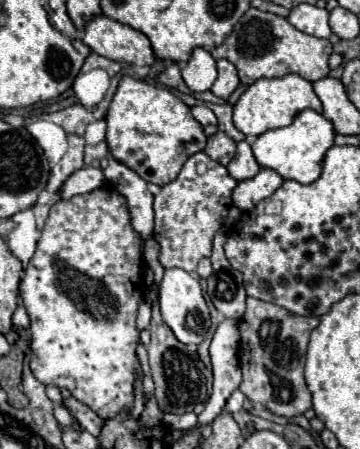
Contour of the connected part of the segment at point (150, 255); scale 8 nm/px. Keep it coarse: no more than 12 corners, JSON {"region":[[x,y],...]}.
{"region":[[154,236],[144,242],[144,260],[154,272],[154,282],[160,284],[164,268],[158,260]]}

